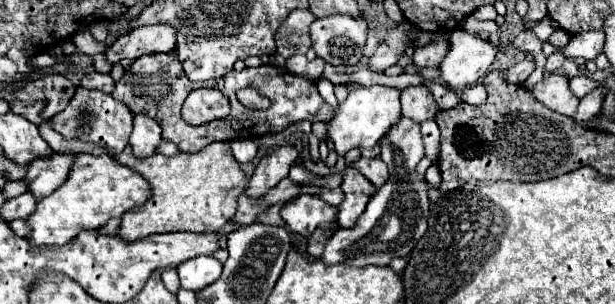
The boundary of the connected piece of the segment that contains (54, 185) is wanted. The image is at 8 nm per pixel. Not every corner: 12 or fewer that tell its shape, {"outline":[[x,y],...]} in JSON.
{"outline":[[51,154],[29,164],[25,182],[37,198],[53,194],[75,156]]}

